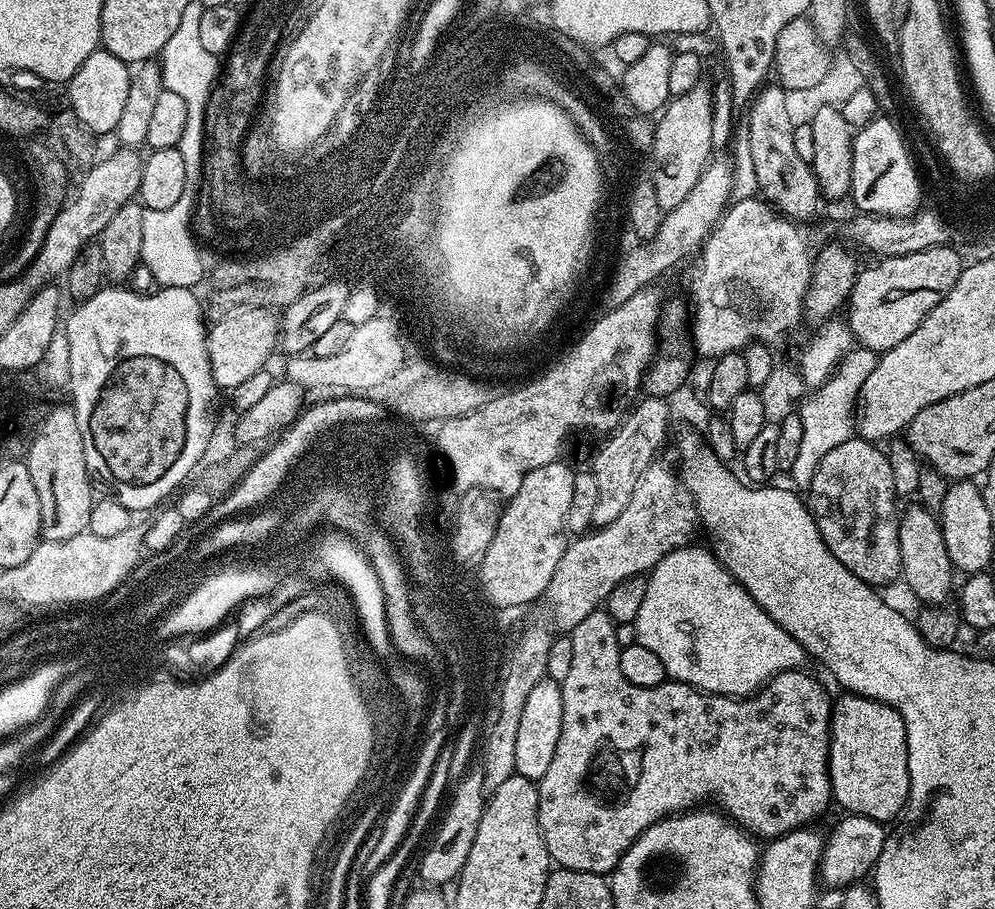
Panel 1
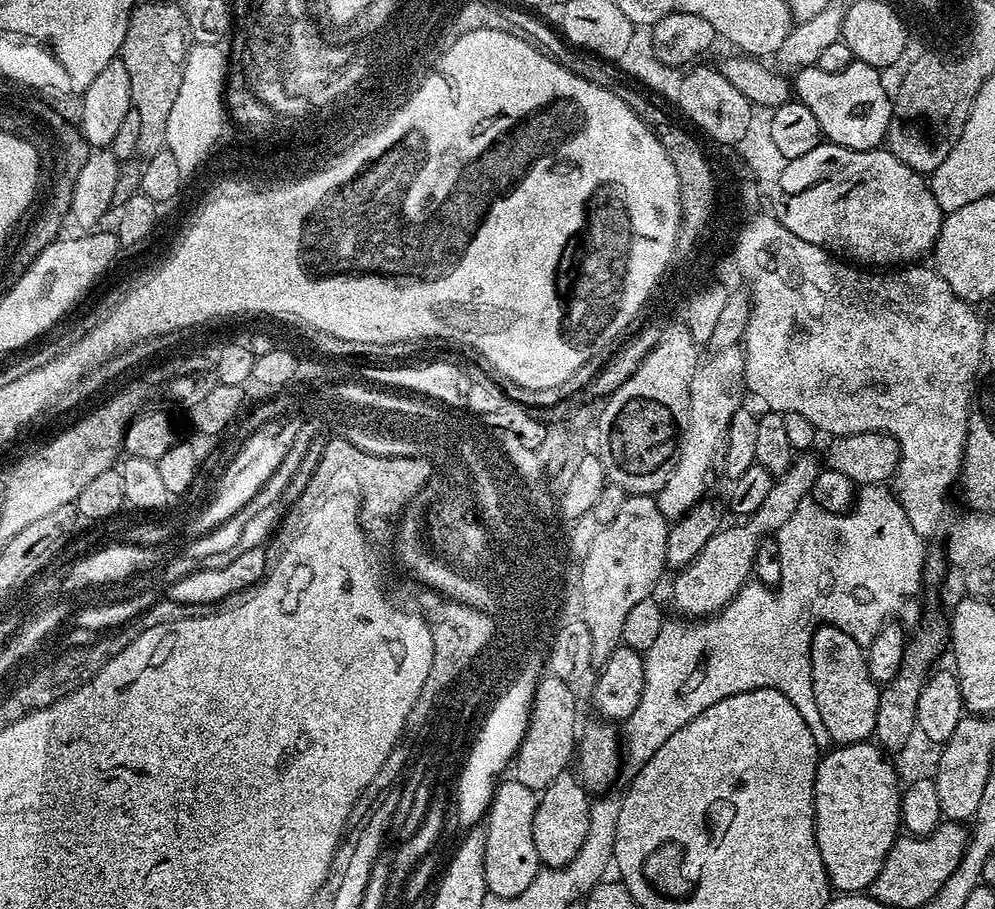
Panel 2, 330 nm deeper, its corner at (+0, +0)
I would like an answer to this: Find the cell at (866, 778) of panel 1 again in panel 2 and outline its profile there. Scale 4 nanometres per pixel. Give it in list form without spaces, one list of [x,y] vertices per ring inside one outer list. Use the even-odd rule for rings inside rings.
[[[820,624],[812,634],[808,670],[812,673],[810,700],[822,714],[829,741],[836,746],[871,741],[876,730],[880,688],[870,678],[862,645],[835,624]]]

